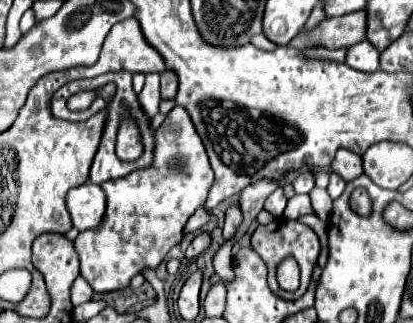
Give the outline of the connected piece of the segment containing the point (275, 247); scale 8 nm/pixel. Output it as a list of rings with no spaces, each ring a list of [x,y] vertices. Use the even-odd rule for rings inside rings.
[[[284,217],[274,219],[270,225],[258,225],[258,229],[252,233],[252,249],[254,249],[254,251],[262,257],[262,261],[266,263],[266,267],[268,267],[268,285],[272,287],[272,291],[274,291],[276,295],[280,295],[282,299],[300,299],[300,297],[306,293],[306,289],[308,289],[308,285],[310,285],[310,281],[312,281],[312,271],[314,271],[314,267],[318,265],[318,255],[320,255],[318,235],[316,235],[308,225],[302,225],[300,221],[288,221],[288,219],[284,219]],[[290,255],[298,261],[300,271],[302,271],[302,275],[300,275],[300,287],[298,287],[296,293],[284,291],[284,289],[278,285],[278,281],[276,281],[278,263],[282,263],[282,261],[284,261],[286,257],[290,257]]]

